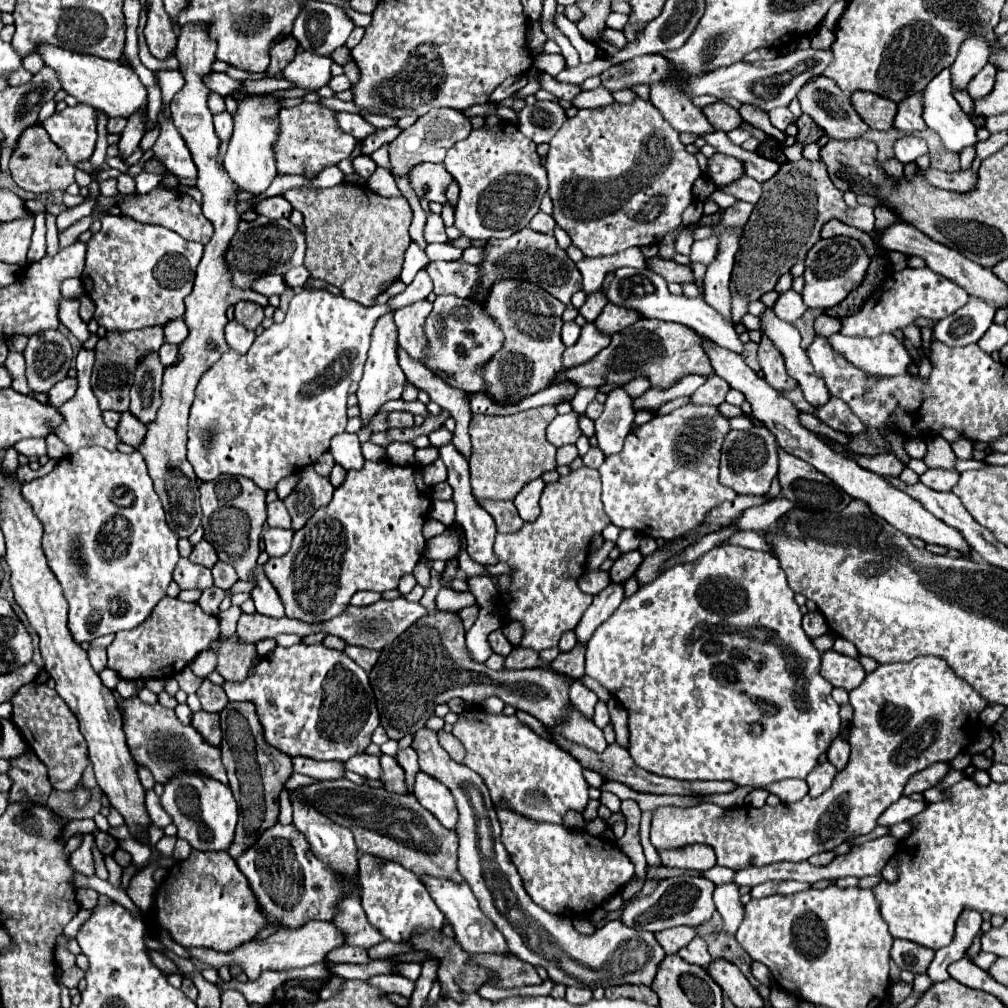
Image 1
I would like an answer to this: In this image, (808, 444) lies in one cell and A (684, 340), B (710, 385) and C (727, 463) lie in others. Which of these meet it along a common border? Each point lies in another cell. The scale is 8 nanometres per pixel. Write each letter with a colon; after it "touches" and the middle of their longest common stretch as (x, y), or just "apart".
A: touches (709, 355)
B: touches (723, 379)
C: touches (773, 435)

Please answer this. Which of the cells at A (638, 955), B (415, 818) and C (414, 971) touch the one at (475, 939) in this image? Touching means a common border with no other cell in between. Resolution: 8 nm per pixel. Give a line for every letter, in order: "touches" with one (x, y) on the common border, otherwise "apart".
A: touches (486, 915)
B: touches (440, 876)
C: apart

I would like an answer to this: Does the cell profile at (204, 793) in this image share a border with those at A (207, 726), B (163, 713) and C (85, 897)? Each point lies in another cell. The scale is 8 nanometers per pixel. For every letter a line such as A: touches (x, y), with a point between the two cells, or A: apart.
A: apart
B: touches (200, 772)
C: apart

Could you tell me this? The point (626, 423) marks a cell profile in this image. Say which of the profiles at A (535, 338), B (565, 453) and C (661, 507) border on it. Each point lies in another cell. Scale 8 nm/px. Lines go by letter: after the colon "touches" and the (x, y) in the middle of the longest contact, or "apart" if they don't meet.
A: apart
B: apart
C: touches (622, 445)

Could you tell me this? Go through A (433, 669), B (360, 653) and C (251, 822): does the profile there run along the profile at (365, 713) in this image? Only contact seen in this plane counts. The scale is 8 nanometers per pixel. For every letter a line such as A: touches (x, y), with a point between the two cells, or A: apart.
A: touches (374, 698)
B: touches (355, 662)
C: touches (262, 727)

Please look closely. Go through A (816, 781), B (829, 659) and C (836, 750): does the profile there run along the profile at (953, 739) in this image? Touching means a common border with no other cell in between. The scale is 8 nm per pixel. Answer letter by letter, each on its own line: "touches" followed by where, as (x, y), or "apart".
A: touches (826, 789)
B: touches (859, 684)
C: touches (849, 755)

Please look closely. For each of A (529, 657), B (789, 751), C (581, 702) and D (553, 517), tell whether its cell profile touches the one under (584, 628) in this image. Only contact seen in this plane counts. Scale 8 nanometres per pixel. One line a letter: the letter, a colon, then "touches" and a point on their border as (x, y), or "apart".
A: apart
B: touches (605, 620)
C: apart
D: touches (583, 612)

